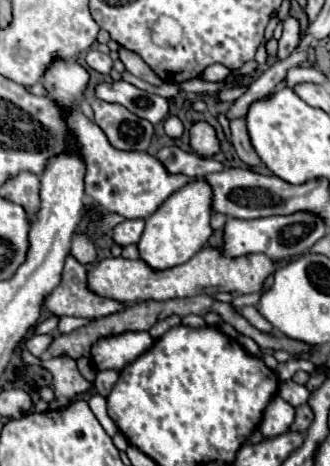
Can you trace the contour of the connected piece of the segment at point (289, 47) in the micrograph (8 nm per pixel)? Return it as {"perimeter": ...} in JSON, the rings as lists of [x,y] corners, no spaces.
{"perimeter":[[[287,17],[283,23],[283,35],[279,39],[279,49],[277,49],[277,61],[287,59],[295,47],[299,45],[299,21],[293,17]]]}

